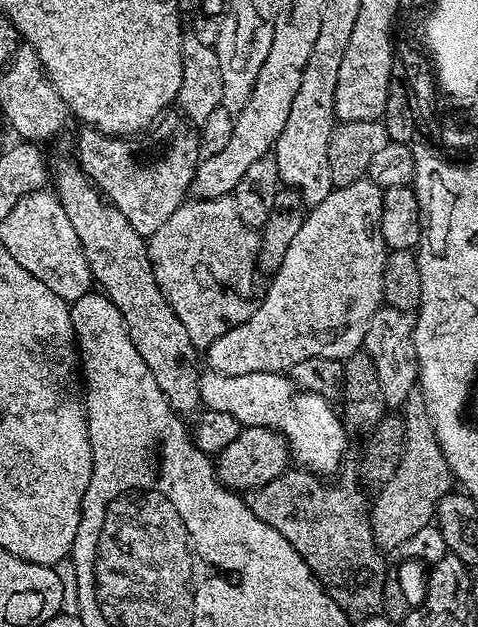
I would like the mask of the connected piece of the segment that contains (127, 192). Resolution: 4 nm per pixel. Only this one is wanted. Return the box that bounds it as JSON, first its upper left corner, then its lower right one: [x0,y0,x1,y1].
[75,112,199,239]

